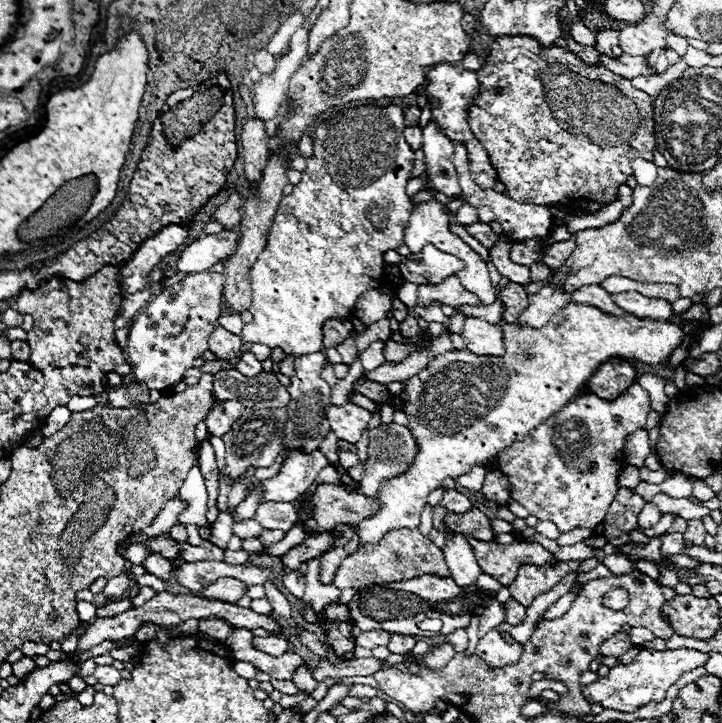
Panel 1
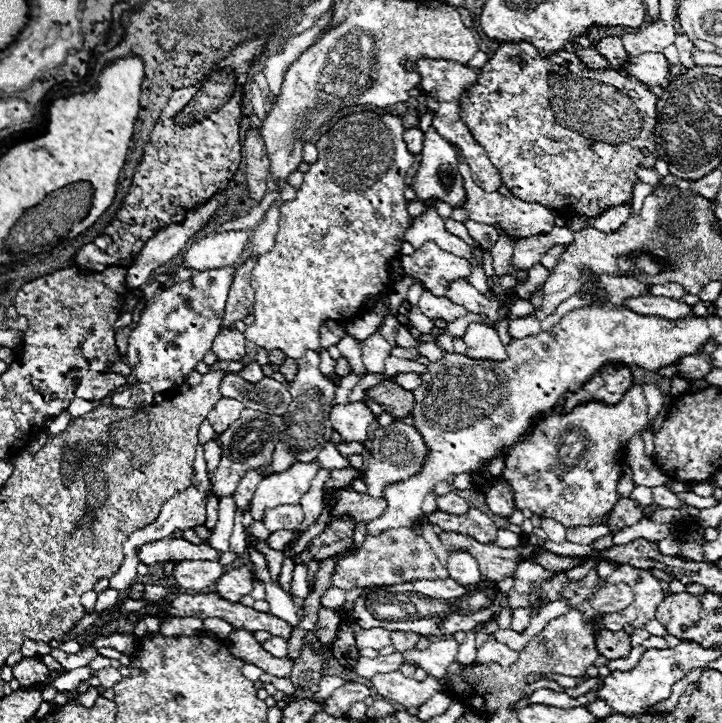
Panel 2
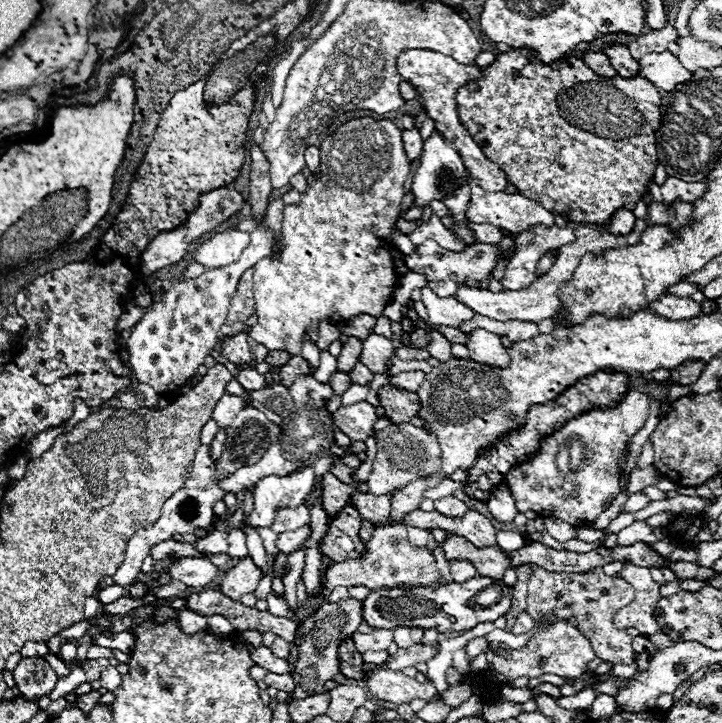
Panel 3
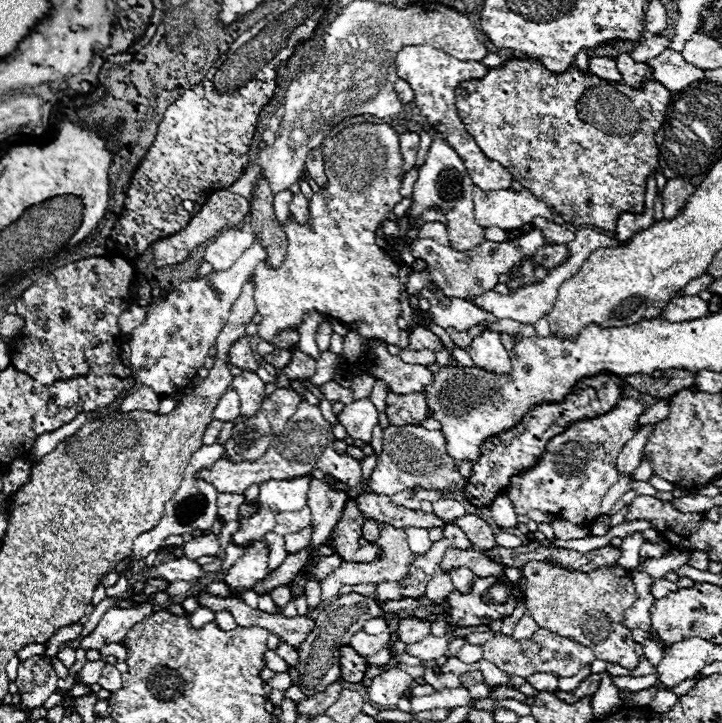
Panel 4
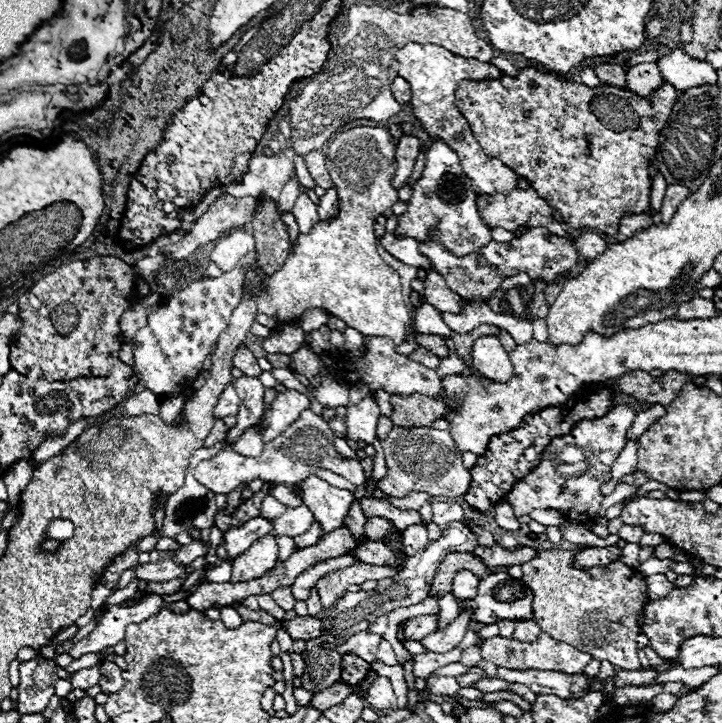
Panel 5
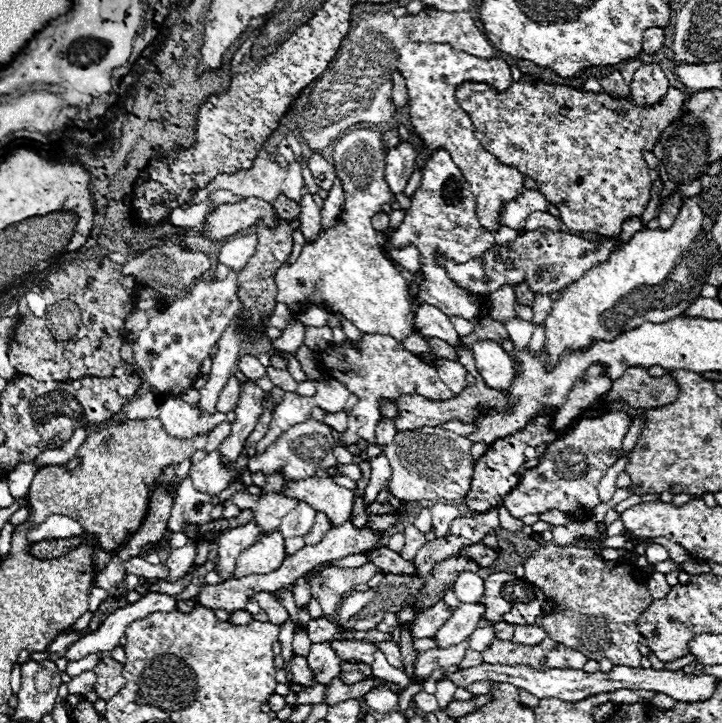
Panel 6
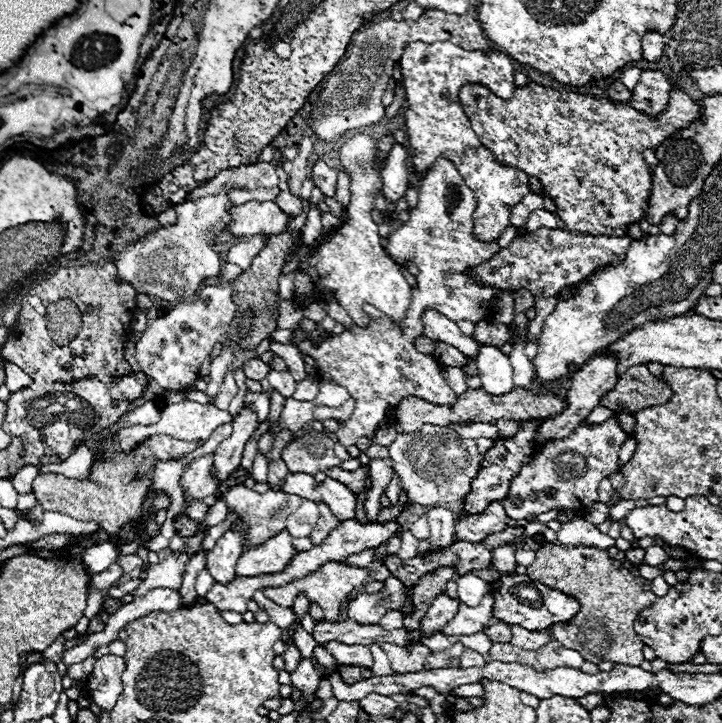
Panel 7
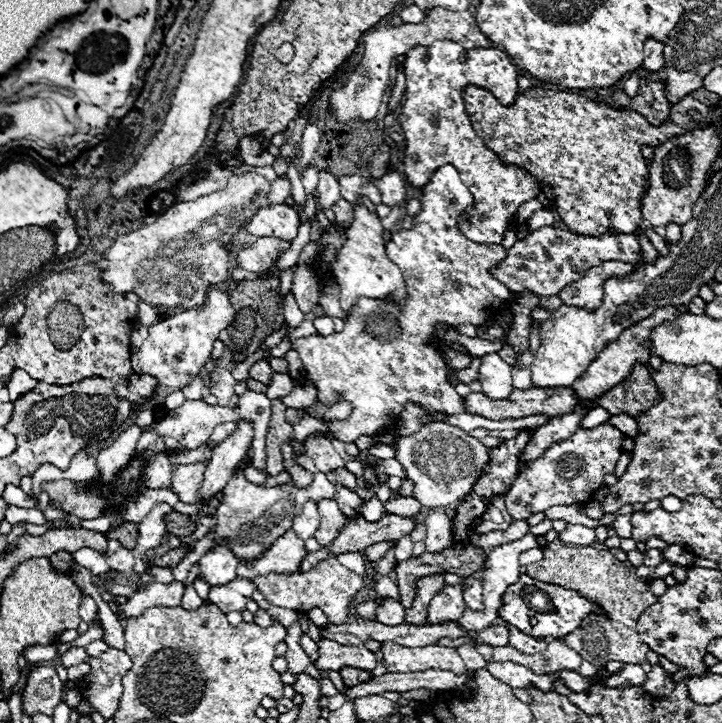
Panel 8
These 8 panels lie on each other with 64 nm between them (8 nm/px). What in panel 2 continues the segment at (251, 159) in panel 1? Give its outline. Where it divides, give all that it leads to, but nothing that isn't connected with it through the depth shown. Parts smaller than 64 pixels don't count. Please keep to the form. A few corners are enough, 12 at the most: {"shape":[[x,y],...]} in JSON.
{"shape":[[256,130],[242,142],[252,200],[268,192],[270,162]]}

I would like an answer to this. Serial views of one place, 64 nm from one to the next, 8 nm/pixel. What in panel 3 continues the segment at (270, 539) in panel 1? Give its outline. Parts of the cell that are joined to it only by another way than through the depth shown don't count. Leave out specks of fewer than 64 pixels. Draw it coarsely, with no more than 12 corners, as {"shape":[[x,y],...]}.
{"shape":[[310,526],[278,534],[280,550],[298,550],[310,538]]}

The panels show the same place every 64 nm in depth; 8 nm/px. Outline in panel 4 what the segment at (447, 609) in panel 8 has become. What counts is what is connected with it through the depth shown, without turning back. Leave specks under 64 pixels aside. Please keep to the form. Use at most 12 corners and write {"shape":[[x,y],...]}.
{"shape":[[406,618],[398,638],[414,644],[430,634],[430,620]]}

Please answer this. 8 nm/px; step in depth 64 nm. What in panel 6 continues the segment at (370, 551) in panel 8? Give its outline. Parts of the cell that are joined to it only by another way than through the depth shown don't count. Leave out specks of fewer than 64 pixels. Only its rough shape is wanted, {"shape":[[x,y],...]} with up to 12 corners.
{"shape":[[356,554],[330,562],[340,568],[360,568],[368,562],[368,554]]}

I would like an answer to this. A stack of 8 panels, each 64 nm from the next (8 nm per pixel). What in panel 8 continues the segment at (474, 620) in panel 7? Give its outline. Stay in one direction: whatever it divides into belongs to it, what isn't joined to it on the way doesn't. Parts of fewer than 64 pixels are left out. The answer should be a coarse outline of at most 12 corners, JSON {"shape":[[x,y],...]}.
{"shape":[[536,536],[486,552],[484,610],[456,620],[464,630],[492,626],[502,596],[518,582],[518,558],[538,548]]}

